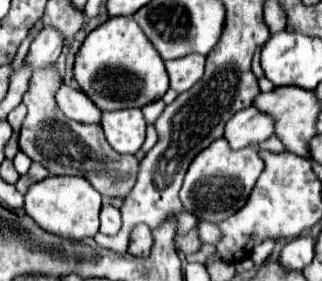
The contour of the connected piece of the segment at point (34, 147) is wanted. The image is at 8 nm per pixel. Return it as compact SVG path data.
M52 63L50 67L42 67L34 71L30 79L30 89L24 95L24 105L28 107L28 115L20 129L20 151L24 151L32 161L42 163L52 175L74 175L88 179L102 195L106 197L126 197L134 183L140 161L124 163L122 155L118 155L108 143L102 133L102 127L84 125L64 117L64 113L56 105L56 91L62 85L62 77Z

